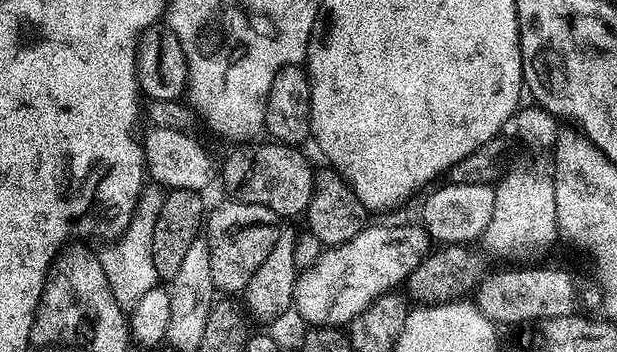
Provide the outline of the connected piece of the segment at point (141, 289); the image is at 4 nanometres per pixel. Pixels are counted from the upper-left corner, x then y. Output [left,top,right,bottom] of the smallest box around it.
[102,187,165,306]

